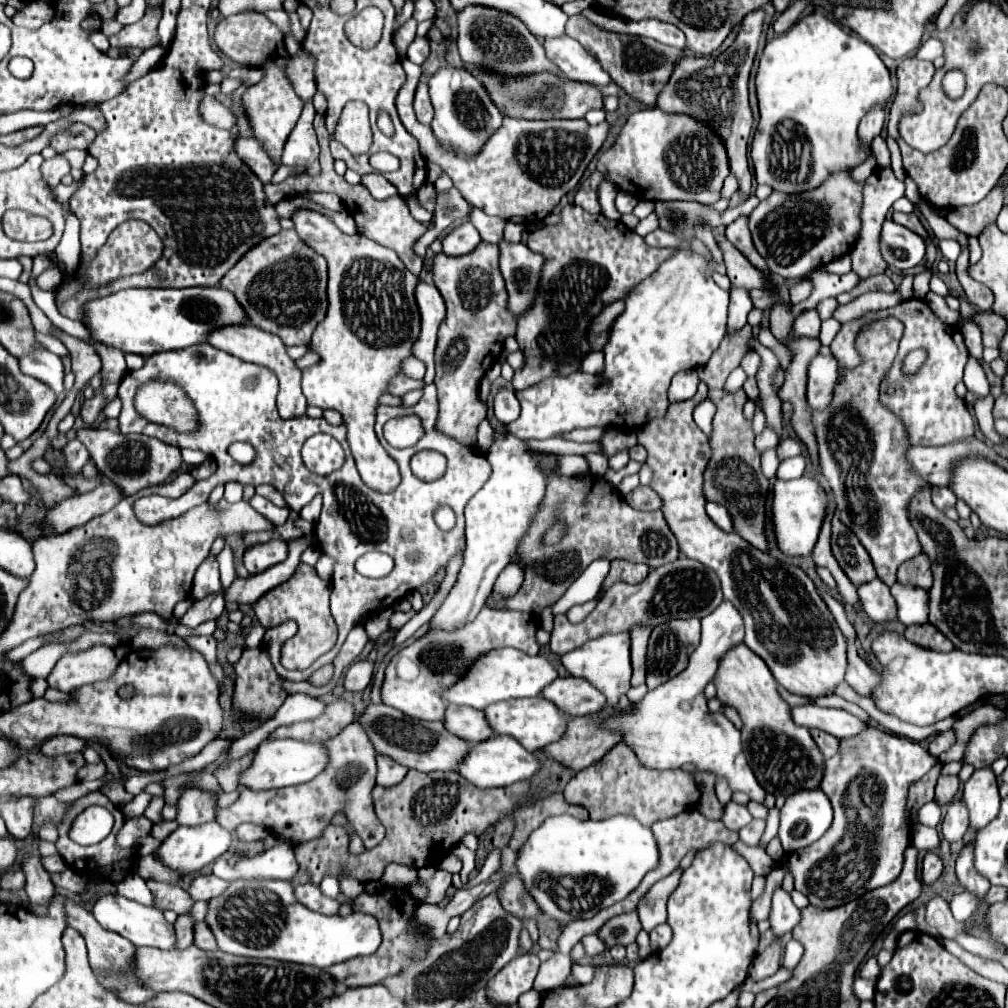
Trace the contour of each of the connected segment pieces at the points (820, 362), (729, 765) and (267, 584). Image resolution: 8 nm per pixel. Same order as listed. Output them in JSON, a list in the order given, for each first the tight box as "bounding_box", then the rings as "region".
[{"bounding_box":[807,354,839,410],"region":[[[817,354],[809,364],[807,382],[807,402],[813,410],[823,410],[827,404],[831,404],[835,380],[839,380],[837,360],[833,356]]]},{"bounding_box":[601,600,765,802],"region":[[[723,600],[709,616],[701,620],[701,626],[701,644],[689,656],[689,666],[683,674],[671,678],[655,690],[649,690],[643,700],[629,704],[627,710],[619,710],[605,718],[601,728],[621,734],[621,742],[625,742],[635,756],[639,756],[639,762],[651,770],[681,768],[683,764],[693,762],[699,770],[709,770],[715,776],[727,778],[733,792],[741,790],[751,800],[763,802],[765,790],[755,780],[753,770],[745,760],[741,732],[723,714],[711,714],[703,696],[707,682],[711,682],[717,672],[719,658],[735,644],[743,642],[743,618],[729,600]]]},{"bounding_box":[225,538,311,604],"region":[[[295,538],[289,542],[289,556],[283,564],[271,566],[261,574],[249,576],[247,580],[233,580],[233,584],[225,590],[225,602],[227,604],[251,604],[255,600],[259,600],[265,592],[269,592],[271,588],[275,588],[277,584],[283,584],[285,580],[291,578],[291,574],[295,572],[295,568],[301,562],[301,554],[303,550],[307,550],[311,544],[305,538]]]}]

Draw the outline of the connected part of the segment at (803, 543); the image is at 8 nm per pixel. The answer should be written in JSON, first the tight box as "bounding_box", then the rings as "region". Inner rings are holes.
{"bounding_box":[771,476,827,556],"region":[[[801,476],[799,480],[791,482],[777,480],[773,486],[773,506],[771,506],[777,548],[785,556],[809,556],[817,542],[825,510],[827,510],[827,492],[817,484],[815,478]]]}

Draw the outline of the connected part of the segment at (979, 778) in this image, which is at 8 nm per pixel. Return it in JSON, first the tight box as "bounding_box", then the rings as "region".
{"bounding_box":[963,768,999,828],"region":[[[979,768],[963,784],[963,800],[969,808],[971,828],[985,828],[999,814],[999,792],[991,768]]]}

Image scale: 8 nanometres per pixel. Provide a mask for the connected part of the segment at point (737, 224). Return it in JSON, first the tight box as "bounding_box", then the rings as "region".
{"bounding_box":[727,216,769,272],"region":[[[739,216],[735,222],[727,226],[727,238],[739,248],[739,252],[743,252],[743,256],[747,256],[747,260],[751,260],[751,264],[755,264],[755,268],[763,268],[763,272],[769,272],[765,260],[753,246],[751,232],[747,226],[747,216]]]}

